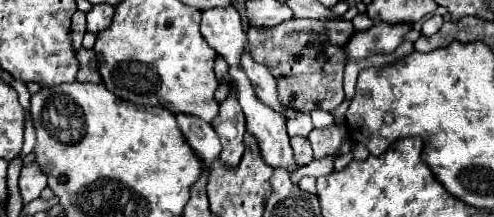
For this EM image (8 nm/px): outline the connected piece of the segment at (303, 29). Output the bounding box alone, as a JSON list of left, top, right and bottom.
[248,19,346,113]

